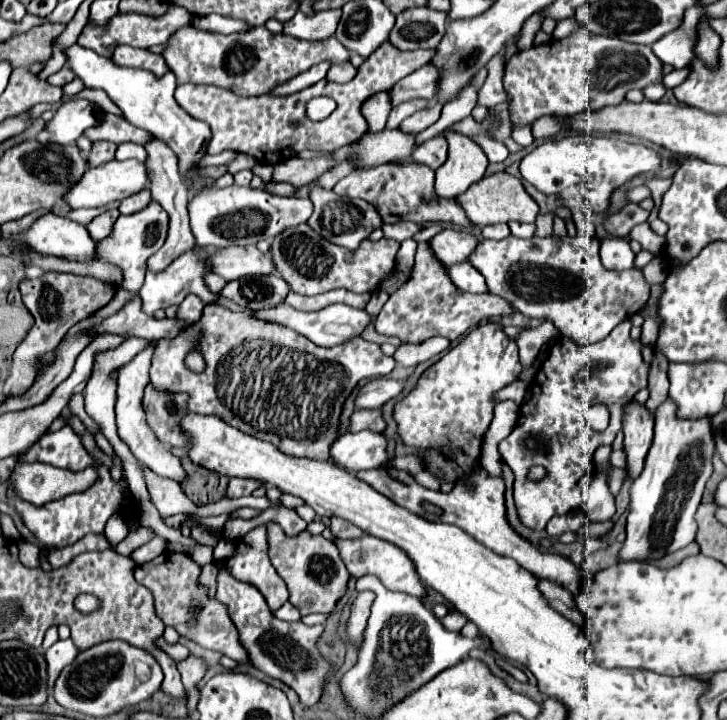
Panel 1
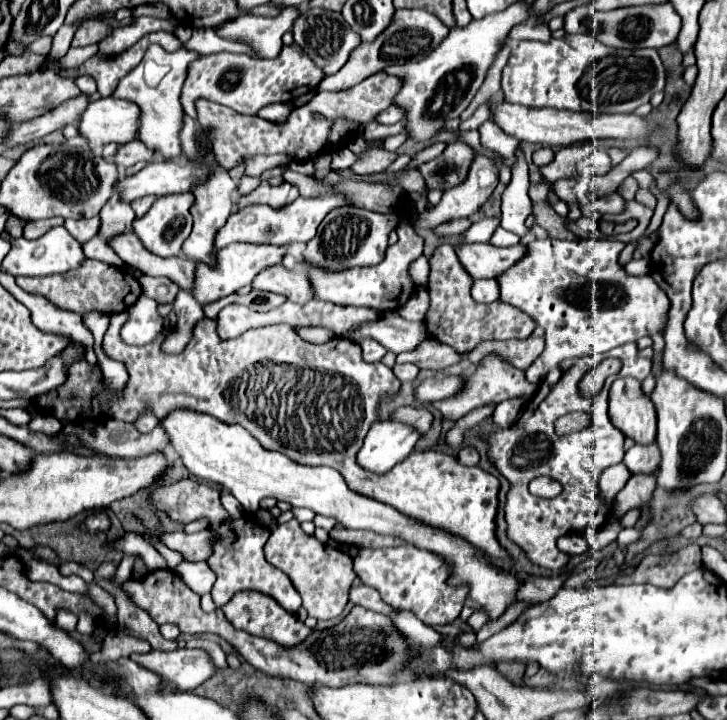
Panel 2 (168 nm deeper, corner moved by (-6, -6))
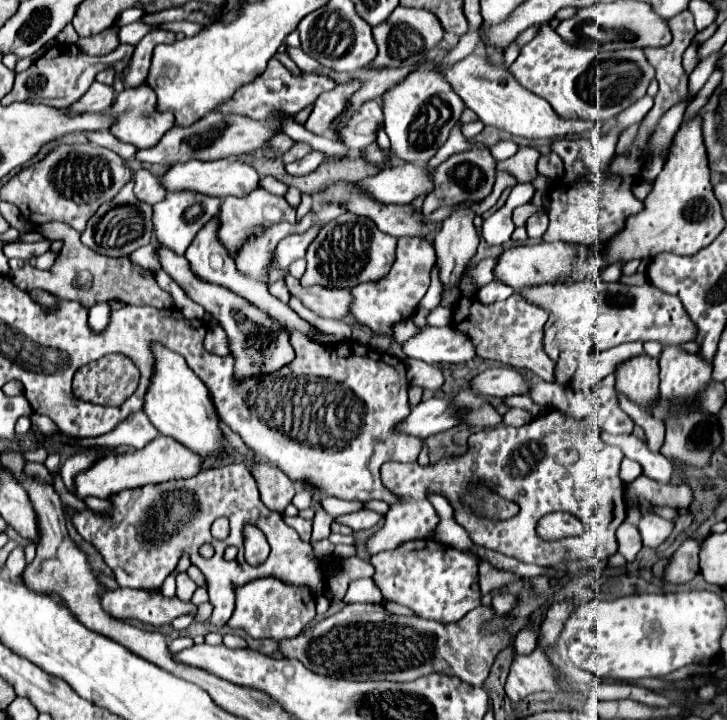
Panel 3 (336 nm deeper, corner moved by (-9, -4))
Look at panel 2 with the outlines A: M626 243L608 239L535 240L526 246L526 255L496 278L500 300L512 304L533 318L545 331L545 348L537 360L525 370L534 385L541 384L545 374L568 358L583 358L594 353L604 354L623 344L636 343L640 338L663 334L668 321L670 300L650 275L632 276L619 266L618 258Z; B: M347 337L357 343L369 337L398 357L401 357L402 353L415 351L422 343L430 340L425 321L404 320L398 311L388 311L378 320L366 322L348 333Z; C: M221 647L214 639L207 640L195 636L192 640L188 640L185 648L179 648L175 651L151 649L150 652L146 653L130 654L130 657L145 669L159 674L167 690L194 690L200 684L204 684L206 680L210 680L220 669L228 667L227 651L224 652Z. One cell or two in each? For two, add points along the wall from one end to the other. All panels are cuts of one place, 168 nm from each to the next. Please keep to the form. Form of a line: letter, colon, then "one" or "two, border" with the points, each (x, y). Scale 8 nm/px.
A: one
B: one
C: two, border (186, 647), (201, 647), (220, 668)

